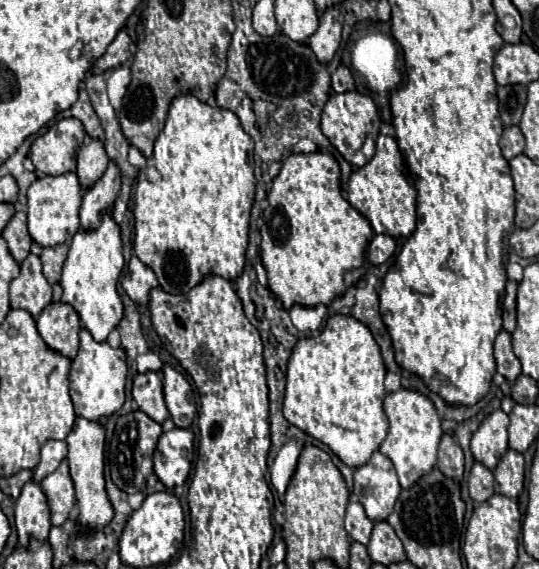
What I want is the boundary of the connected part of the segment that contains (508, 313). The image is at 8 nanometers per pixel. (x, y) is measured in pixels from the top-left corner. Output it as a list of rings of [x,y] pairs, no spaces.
[[[508,281],[506,283],[506,297],[502,303],[502,319],[504,319],[504,331],[514,333],[516,329],[516,283]]]

